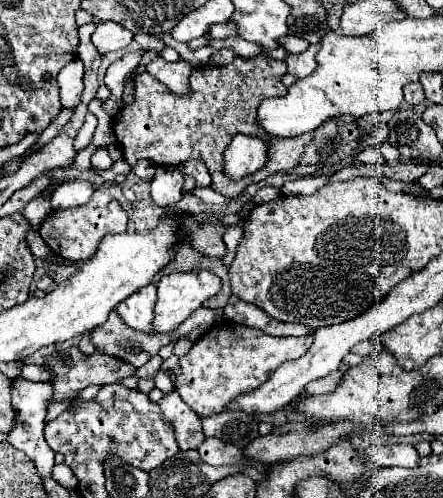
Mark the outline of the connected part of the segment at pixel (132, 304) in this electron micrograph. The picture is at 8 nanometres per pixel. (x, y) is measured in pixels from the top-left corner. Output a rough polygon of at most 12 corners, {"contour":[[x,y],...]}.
{"contour":[[155,284],[117,306],[131,328],[157,334],[153,328]]}

